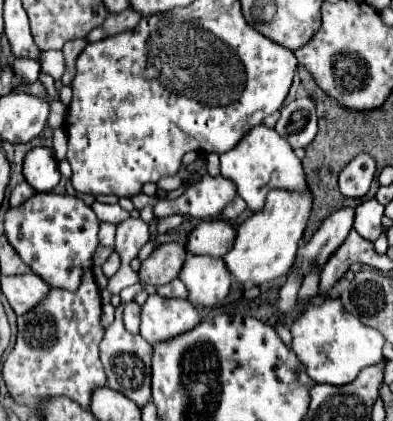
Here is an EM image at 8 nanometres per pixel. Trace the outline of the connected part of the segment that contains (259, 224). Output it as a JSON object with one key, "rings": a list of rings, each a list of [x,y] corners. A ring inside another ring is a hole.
{"rings":[[[273,188],[267,194],[265,206],[249,216],[239,228],[237,228],[237,238],[233,248],[223,256],[223,260],[229,266],[229,272],[239,280],[239,282],[255,282],[263,284],[269,280],[275,280],[279,276],[285,276],[295,260],[295,252],[299,246],[299,240],[303,236],[303,230],[307,226],[309,214],[313,206],[313,194],[311,190],[303,192],[289,192],[289,190],[279,190]]]}

